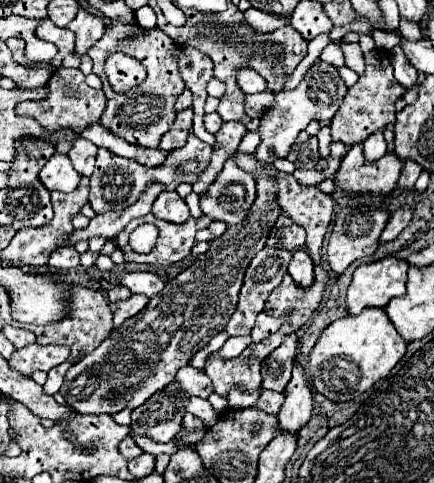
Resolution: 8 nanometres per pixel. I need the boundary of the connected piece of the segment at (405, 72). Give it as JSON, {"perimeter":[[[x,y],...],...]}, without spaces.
{"perimeter":[[[396,45],[390,51],[390,61],[392,61],[392,67],[394,67],[396,81],[404,87],[404,91],[410,91],[416,85],[416,81],[418,81],[418,71],[408,63],[408,59],[404,57],[402,47]]]}

